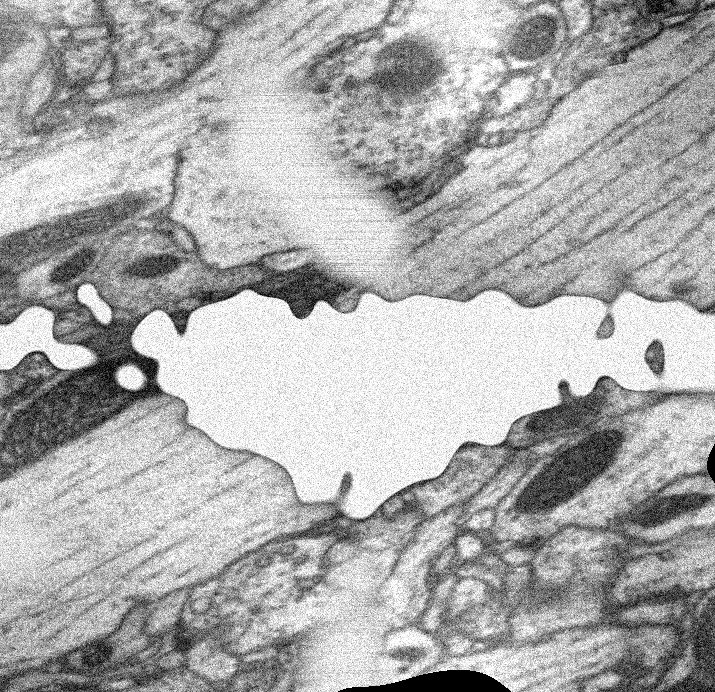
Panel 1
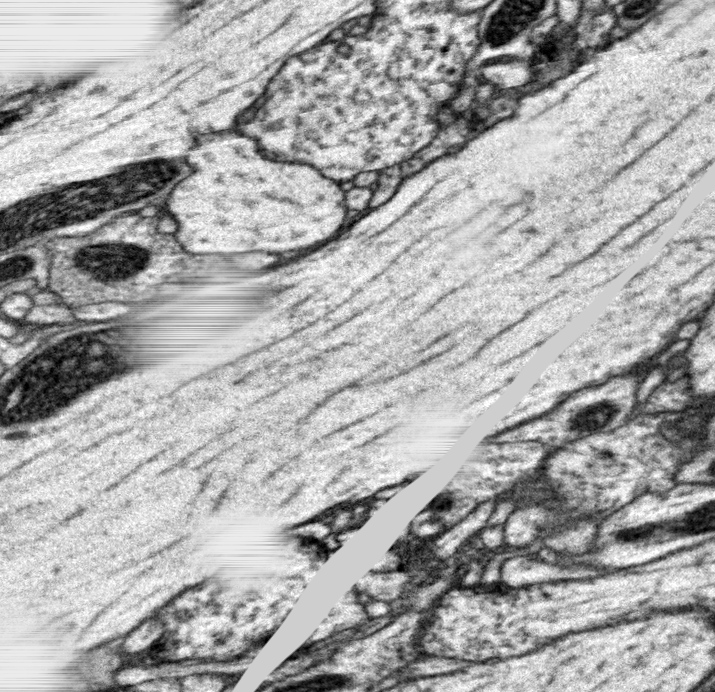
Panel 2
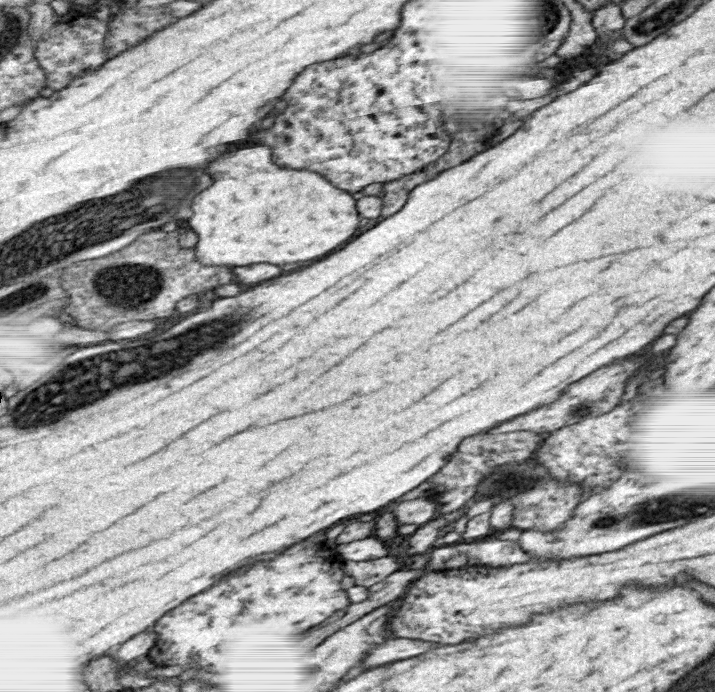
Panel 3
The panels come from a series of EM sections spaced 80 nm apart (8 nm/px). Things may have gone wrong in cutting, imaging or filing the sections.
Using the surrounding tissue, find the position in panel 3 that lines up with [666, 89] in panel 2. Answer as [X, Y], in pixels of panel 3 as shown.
[678, 100]

